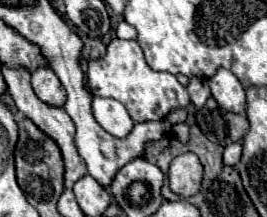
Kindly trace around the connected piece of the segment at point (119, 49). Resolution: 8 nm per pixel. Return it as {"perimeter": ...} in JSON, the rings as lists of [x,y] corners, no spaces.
{"perimeter":[[[112,39],[108,43],[106,55],[102,59],[92,59],[88,63],[88,85],[90,93],[96,97],[112,97],[118,99],[130,113],[130,117],[138,121],[158,121],[158,117],[166,117],[174,107],[188,107],[190,97],[184,85],[178,83],[172,73],[158,73],[148,67],[144,53],[138,41],[122,41]]]}

